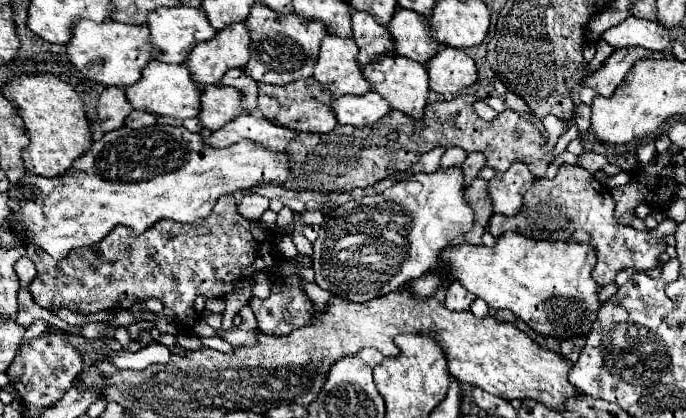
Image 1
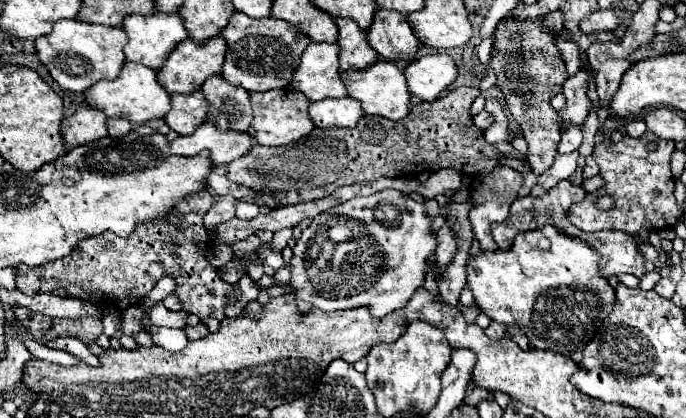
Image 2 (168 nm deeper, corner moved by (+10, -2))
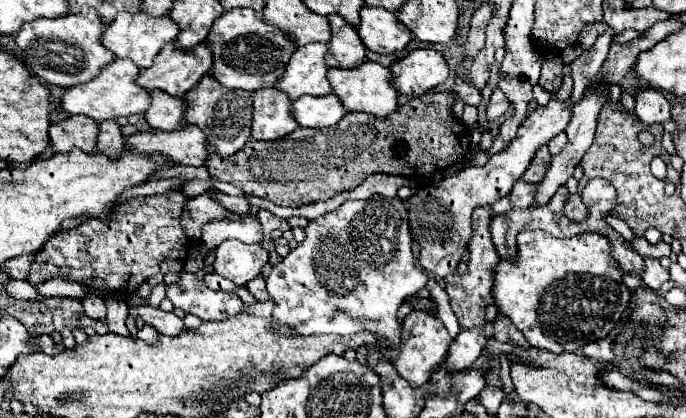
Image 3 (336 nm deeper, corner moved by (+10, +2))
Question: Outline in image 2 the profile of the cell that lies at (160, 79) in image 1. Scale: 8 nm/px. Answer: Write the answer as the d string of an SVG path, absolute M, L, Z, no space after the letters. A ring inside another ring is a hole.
M126 62L118 78L96 82L94 86L88 88L88 92L84 92L84 96L88 106L102 110L108 118L124 118L138 124L144 124L154 118L164 118L164 114L170 108L170 96L158 84L156 72L150 68L144 68L138 62Z

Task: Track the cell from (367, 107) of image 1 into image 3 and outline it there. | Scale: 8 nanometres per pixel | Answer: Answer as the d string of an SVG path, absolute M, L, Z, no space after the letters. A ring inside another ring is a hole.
M336 94L304 96L292 104L294 118L304 128L328 128L338 124L348 112Z

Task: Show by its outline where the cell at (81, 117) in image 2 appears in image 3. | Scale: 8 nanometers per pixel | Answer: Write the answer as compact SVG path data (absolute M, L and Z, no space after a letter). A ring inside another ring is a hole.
M68 116L50 128L50 146L54 152L68 152L74 146L94 152L98 124L88 116Z

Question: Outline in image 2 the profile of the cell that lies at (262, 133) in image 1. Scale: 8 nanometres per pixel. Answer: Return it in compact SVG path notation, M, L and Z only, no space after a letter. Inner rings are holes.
M204 122L188 136L178 136L170 142L170 150L176 156L196 156L202 150L210 152L210 160L214 166L224 166L240 156L244 156L256 140L250 134L240 134L234 130L220 132L210 122Z

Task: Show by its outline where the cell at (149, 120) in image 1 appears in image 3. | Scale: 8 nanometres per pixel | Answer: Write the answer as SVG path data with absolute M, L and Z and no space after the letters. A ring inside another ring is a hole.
M104 120L100 124L98 150L116 158L122 152L122 146L124 146L124 136L120 132L120 124L116 120Z

